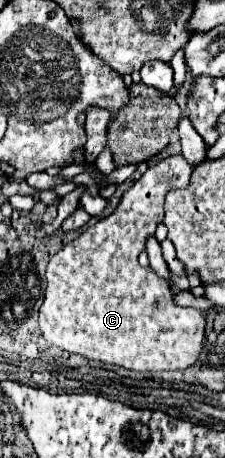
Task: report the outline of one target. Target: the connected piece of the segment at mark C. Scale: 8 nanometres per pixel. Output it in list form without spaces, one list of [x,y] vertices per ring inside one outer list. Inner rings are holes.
[[[183,155],[161,159],[135,181],[107,219],[87,227],[79,237],[69,241],[51,257],[45,273],[45,301],[39,309],[39,329],[49,345],[133,371],[175,371],[197,361],[205,341],[205,317],[199,309],[175,305],[169,285],[157,277],[151,267],[141,267],[137,263],[137,255],[145,249],[147,237],[153,235],[157,223],[163,221],[165,195],[169,189],[187,185],[191,171],[193,167],[183,159]]]

